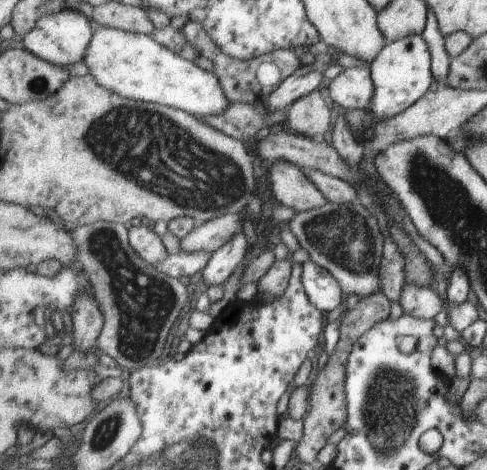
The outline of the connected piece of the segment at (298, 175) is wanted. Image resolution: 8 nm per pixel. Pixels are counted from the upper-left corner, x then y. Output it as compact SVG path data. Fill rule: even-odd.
M280 159L269 164L272 197L297 212L321 208L328 203L322 190L294 162Z

